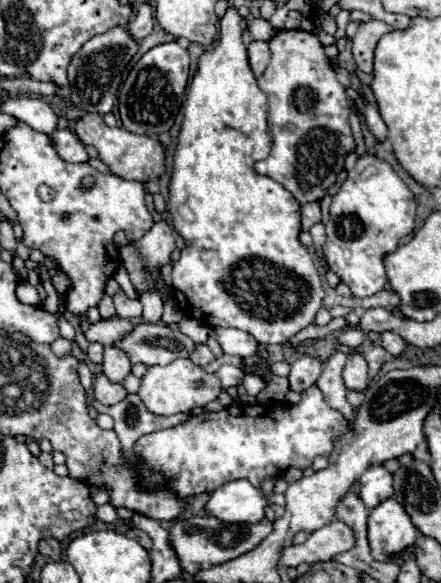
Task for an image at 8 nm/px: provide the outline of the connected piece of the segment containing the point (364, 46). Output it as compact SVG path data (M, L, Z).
M369 20L365 24L359 24L357 34L353 38L353 58L357 62L357 68L365 74L373 72L373 52L379 42L379 38L393 28L379 20Z

